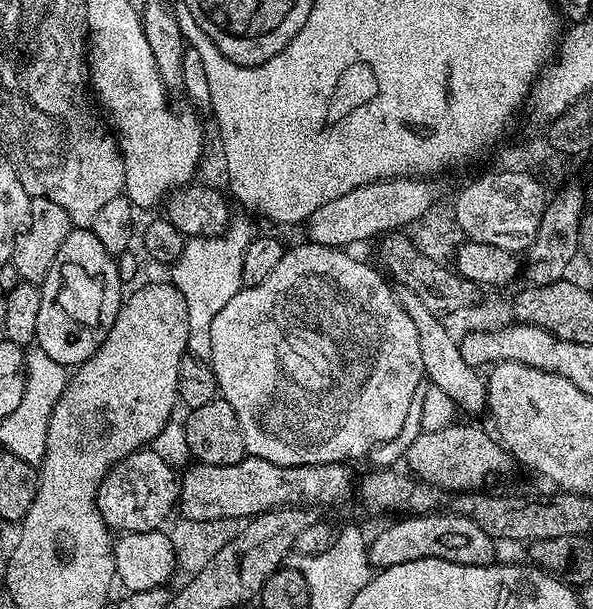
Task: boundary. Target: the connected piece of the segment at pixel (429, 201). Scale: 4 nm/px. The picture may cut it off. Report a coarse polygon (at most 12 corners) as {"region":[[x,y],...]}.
{"region":[[424,175],[387,177],[322,203],[313,245],[404,231],[439,202]]}

